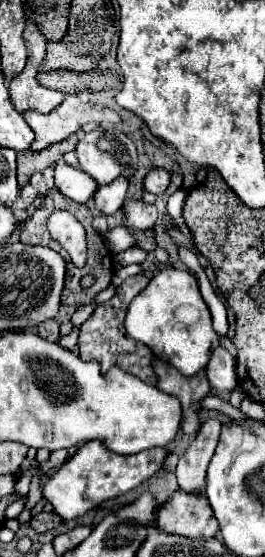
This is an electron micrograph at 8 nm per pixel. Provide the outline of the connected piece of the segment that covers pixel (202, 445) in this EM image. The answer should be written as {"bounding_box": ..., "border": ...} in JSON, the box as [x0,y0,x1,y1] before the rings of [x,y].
{"bounding_box":[176,418,222,494],"border":[[[208,418],[202,424],[196,440],[178,460],[176,478],[178,478],[180,490],[192,492],[192,494],[206,492],[206,470],[208,470],[208,462],[214,454],[214,448],[218,444],[220,428],[222,428],[222,424],[218,418]]]}

